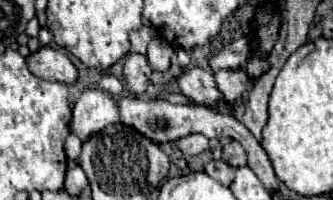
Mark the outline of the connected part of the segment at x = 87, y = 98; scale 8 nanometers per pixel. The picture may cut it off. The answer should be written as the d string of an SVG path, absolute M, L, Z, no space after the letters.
M100 88L84 90L72 112L74 116L70 122L70 132L76 134L82 142L92 134L98 134L108 124L118 122L116 100Z

